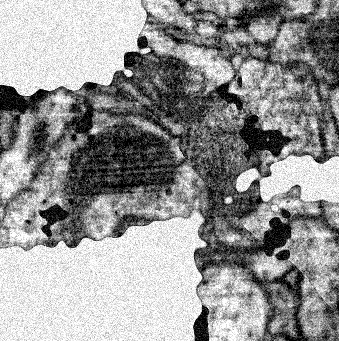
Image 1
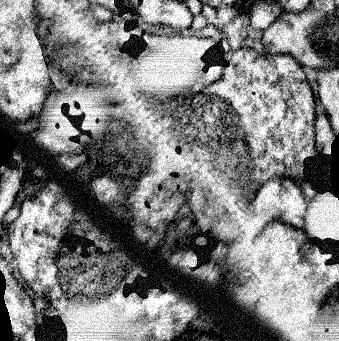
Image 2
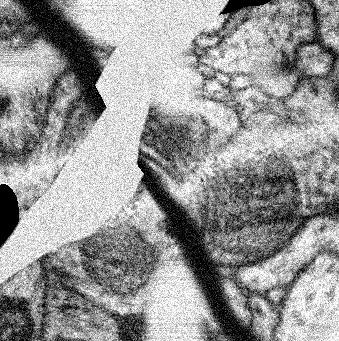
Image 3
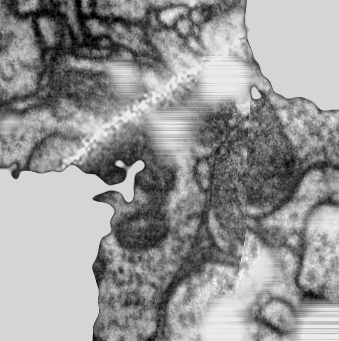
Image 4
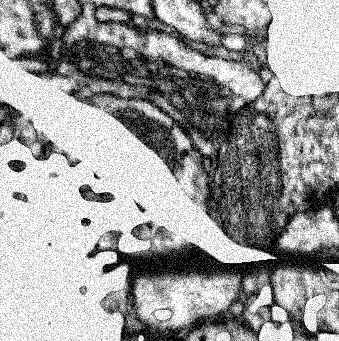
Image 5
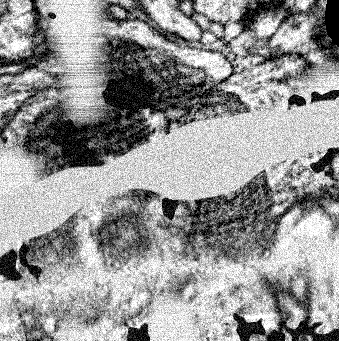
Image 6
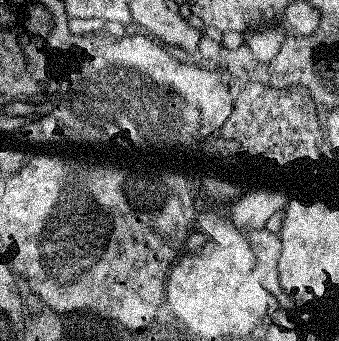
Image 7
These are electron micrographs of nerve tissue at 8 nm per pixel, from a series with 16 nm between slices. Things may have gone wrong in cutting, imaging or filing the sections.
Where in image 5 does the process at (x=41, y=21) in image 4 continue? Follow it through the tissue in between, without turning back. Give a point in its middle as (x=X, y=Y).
(x=67, y=7)

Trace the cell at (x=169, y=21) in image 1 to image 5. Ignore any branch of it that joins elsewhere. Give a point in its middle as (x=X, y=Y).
(x=185, y=14)

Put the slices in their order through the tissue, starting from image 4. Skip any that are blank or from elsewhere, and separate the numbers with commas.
4, 2, 6, 3, 7, 1, 5

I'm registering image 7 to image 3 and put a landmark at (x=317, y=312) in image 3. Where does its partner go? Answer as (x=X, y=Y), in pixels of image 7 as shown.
(x=318, y=229)

